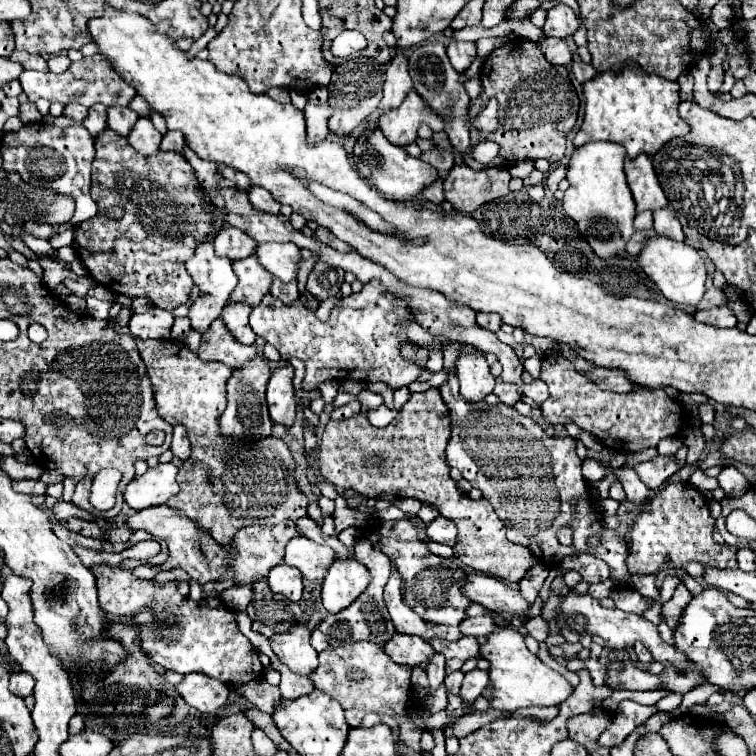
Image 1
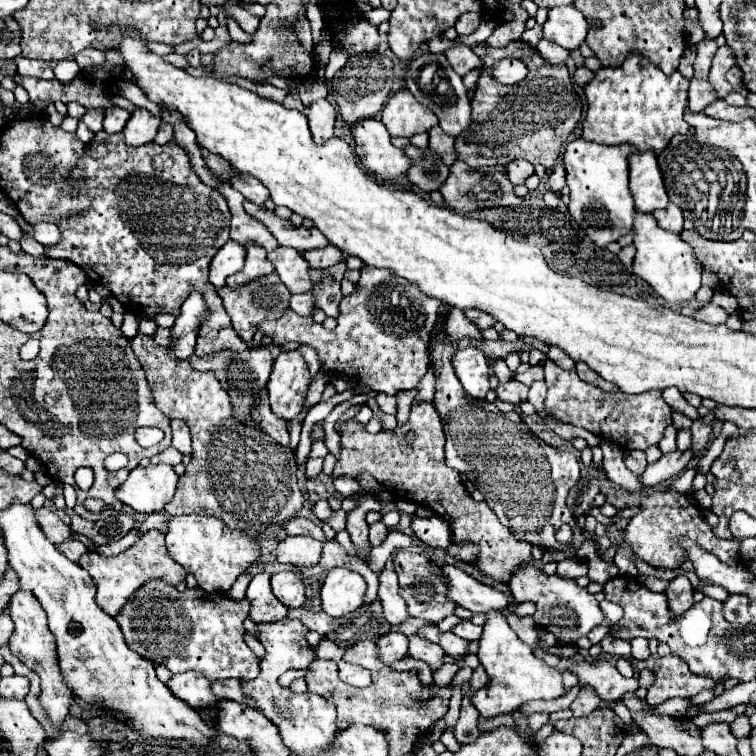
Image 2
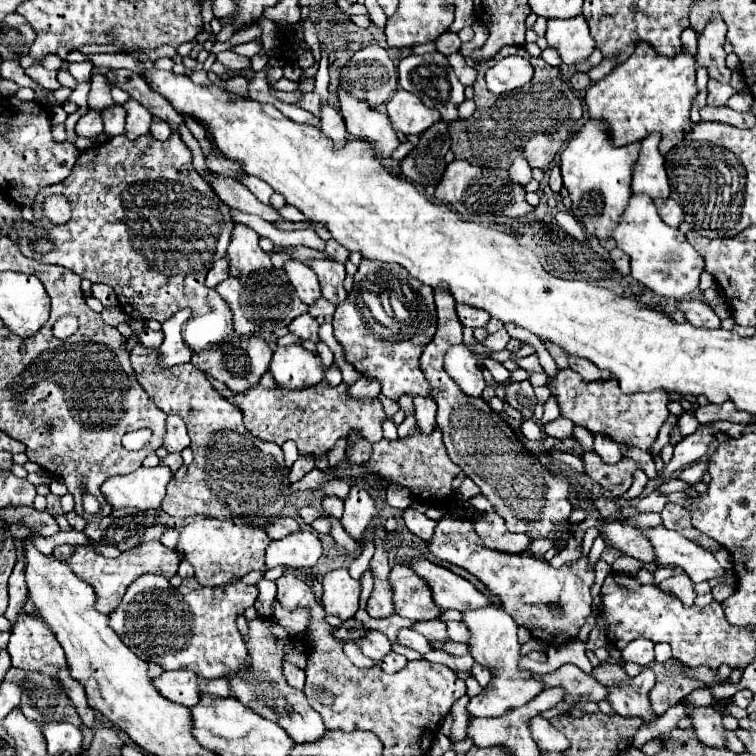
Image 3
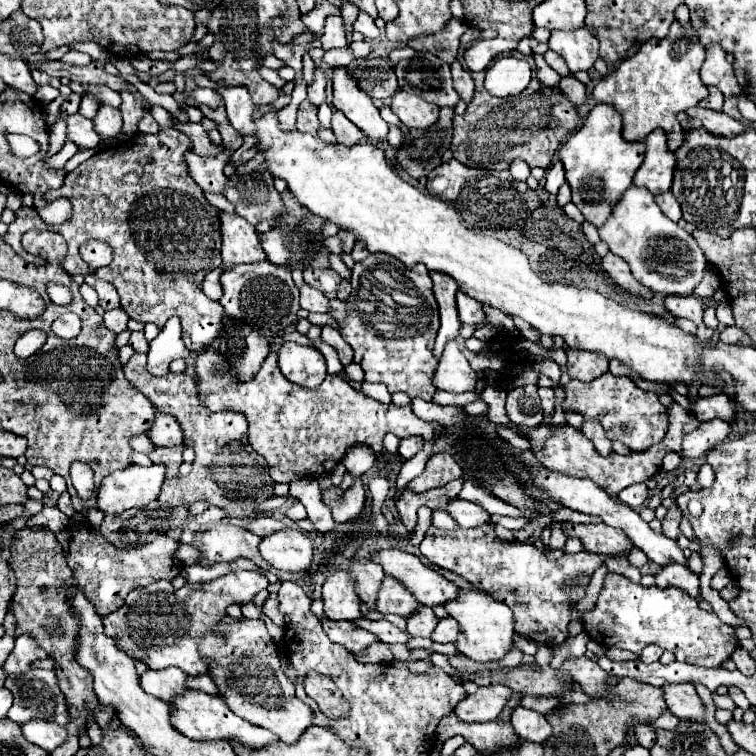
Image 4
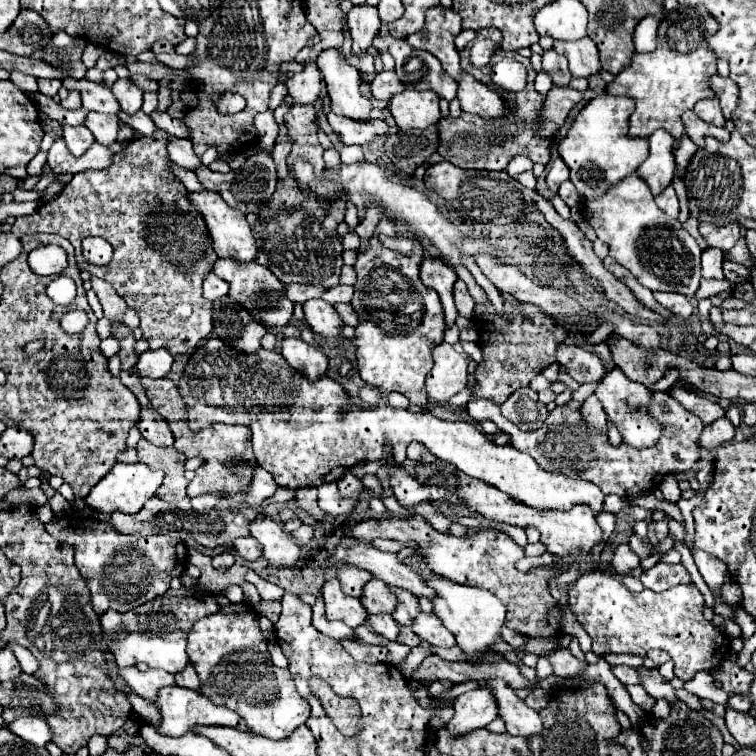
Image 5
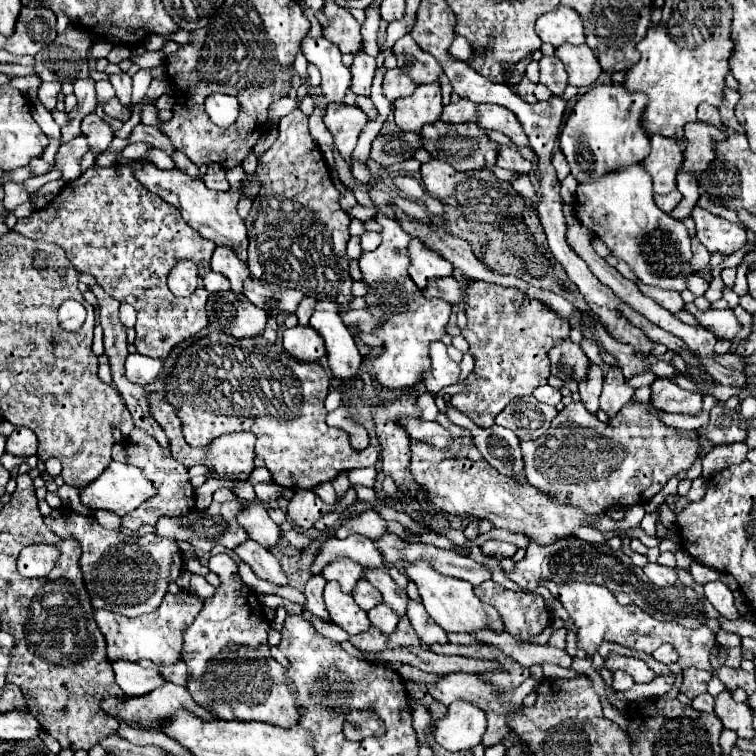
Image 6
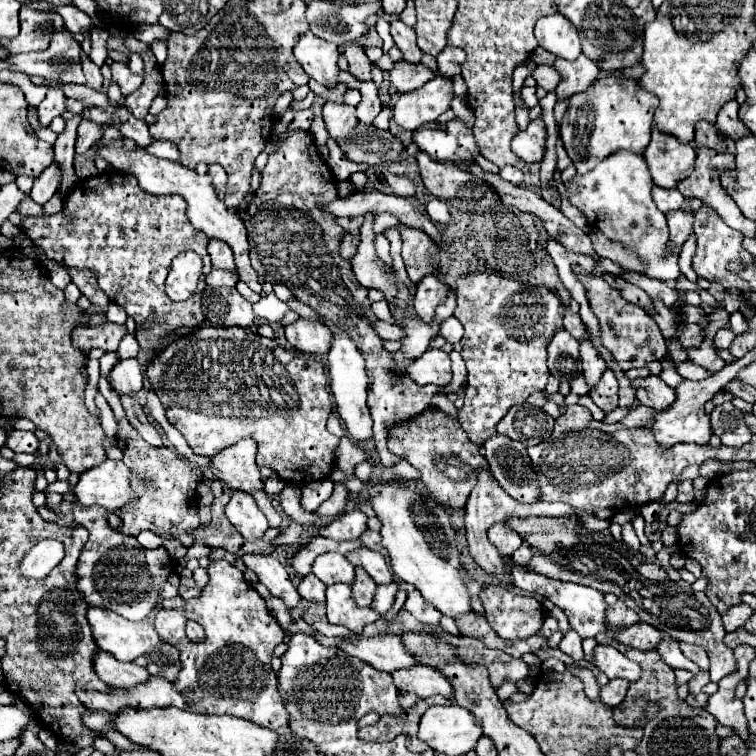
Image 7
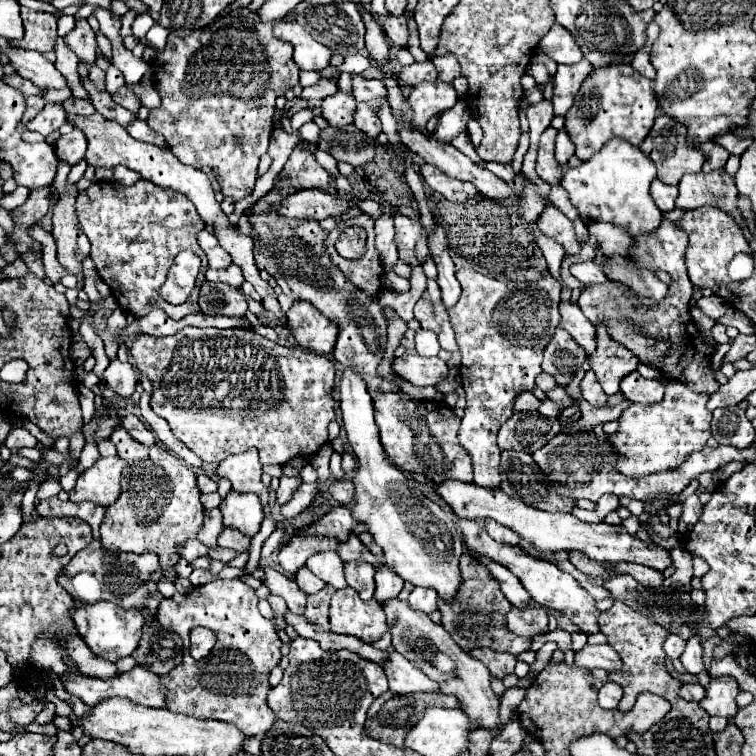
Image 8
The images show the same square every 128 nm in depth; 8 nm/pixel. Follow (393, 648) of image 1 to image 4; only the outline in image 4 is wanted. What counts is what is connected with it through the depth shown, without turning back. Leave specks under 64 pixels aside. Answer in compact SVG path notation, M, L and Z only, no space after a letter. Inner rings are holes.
M320 618L322 622L322 628L326 632L326 636L336 642L336 644L342 644L344 648L348 648L350 652L360 652L364 650L366 646L378 642L376 636L360 626L356 626L354 622L332 622L328 618Z

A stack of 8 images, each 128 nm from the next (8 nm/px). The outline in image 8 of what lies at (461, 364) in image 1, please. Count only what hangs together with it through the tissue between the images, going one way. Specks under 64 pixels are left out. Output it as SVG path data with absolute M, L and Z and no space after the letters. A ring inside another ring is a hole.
M416 352L394 358L392 362L394 374L408 380L414 386L436 386L440 380L448 376L448 364L436 358L424 358Z

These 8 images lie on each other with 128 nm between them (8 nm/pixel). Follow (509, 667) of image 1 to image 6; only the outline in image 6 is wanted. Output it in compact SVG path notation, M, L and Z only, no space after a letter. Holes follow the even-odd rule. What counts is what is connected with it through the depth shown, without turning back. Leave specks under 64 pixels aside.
M426 560L406 562L404 572L418 586L418 592L420 592L420 598L422 598L422 604L424 604L426 612L446 632L466 632L466 634L470 634L470 632L476 632L476 630L488 626L488 620L486 620L486 612L482 608L482 602L474 594L474 588L472 588L470 582L458 580L458 578L450 578L450 576L442 576ZM452 702L448 712L436 720L434 740L448 752L470 750L480 744L486 730L486 714L468 702Z

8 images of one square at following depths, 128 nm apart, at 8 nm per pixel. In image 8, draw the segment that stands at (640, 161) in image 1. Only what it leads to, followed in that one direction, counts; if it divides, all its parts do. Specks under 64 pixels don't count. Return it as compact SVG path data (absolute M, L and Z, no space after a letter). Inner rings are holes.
M660 114L646 136L646 140L640 144L640 150L656 164L658 178L664 180L664 184L678 184L684 174L694 174L702 170L704 164L704 152L700 148L686 144L686 128L684 124L676 124L676 120Z

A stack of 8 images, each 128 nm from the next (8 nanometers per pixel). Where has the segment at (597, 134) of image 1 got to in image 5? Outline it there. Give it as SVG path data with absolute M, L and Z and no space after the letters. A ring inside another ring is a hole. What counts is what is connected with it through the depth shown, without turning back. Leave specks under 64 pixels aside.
M680 6L678 10L672 10L658 26L656 50L646 54L636 52L630 68L620 72L616 80L608 84L606 92L616 96L624 94L636 100L636 110L630 118L630 136L648 138L654 130L664 128L676 142L682 138L684 128L680 116L686 110L692 110L700 98L714 96L708 80L718 72L718 56L708 48L706 36L712 36L716 30L716 20L712 20L704 8Z

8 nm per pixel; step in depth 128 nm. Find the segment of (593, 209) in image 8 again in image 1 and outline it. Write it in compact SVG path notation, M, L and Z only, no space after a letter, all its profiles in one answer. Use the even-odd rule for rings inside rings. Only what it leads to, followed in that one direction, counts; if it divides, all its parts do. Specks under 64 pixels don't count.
M652 234L642 252L638 254L636 262L640 264L640 268L644 270L646 276L650 276L650 280L658 286L658 290L674 304L680 306L692 306L696 308L698 302L702 300L704 292L706 292L706 266L704 260L700 258L698 250L684 244L684 242L676 242L672 238L660 236L660 234Z

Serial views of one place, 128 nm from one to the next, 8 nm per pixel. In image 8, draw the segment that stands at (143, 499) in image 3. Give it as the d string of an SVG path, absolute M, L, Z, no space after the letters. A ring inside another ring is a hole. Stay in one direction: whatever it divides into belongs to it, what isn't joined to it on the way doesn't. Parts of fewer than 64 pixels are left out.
M120 456L98 458L88 470L78 476L76 486L68 492L72 502L94 502L100 506L110 506L120 496L120 474L124 468Z

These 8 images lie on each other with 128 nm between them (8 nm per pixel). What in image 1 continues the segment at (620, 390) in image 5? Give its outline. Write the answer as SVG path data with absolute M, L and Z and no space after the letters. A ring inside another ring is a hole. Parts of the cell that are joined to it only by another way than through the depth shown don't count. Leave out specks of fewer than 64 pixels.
M560 352L546 354L542 358L540 380L550 388L548 400L542 404L542 416L548 424L566 424L568 420L590 432L602 446L620 454L642 452L650 446L658 446L660 440L672 438L682 428L682 406L672 400L664 390L636 388L628 394L604 392L588 376L574 370L572 362Z

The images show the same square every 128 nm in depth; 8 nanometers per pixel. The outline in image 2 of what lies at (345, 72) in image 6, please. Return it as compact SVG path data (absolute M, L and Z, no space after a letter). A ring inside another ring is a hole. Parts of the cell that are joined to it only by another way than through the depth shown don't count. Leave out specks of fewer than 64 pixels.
M360 120L350 130L356 140L358 158L376 180L386 182L406 174L412 160L404 154L404 150L390 144L390 134L380 120Z

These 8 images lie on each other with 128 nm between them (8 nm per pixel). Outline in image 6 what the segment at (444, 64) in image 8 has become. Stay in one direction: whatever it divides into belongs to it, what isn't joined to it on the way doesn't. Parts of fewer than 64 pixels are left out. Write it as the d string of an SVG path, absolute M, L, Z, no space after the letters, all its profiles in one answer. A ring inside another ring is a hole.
M456 36L448 52L450 52L456 60L460 60L460 62L468 62L468 60L470 60L470 56L472 56L472 46L470 46L470 42L468 42L466 38Z

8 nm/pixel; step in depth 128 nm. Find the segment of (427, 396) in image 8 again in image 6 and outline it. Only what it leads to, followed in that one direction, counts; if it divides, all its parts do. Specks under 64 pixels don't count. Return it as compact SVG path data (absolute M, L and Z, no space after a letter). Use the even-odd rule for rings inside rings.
M454 406L446 408L446 416L452 424L468 428L472 432L476 448L494 470L504 476L512 476L512 472L524 472L520 440L512 430L506 430L496 424L492 428L478 428L468 416L458 412Z

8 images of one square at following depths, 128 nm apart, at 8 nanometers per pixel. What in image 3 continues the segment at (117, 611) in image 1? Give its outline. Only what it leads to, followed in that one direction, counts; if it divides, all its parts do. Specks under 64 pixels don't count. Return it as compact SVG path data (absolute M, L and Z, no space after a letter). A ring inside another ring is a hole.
M152 540L152 542L144 542L134 550L128 550L124 554L120 554L118 558L110 560L104 558L102 554L98 554L92 546L76 546L74 554L66 560L66 564L72 568L72 572L78 578L84 578L84 582L88 582L94 592L96 592L96 604L94 608L102 614L112 614L116 610L116 606L120 604L126 588L142 574L160 574L166 578L172 578L178 572L178 564L180 564L180 556L166 548L160 540Z

